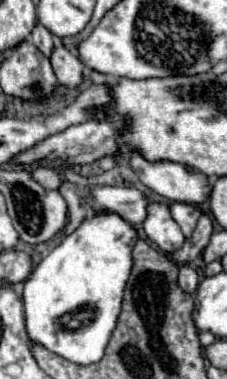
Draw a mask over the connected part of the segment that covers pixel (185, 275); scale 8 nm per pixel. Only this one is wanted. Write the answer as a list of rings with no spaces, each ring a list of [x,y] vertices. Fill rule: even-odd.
[[[182,264],[180,266],[180,276],[178,276],[178,284],[184,292],[188,294],[194,294],[196,288],[198,288],[198,274],[194,268],[190,268],[188,264]]]

